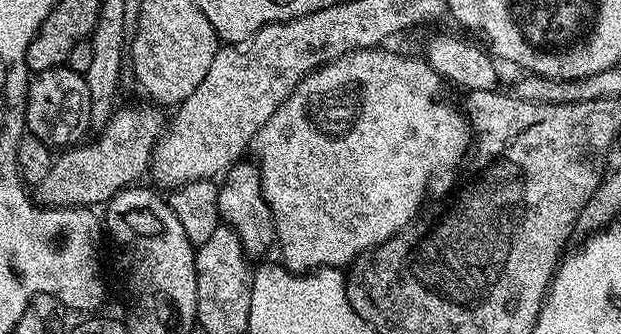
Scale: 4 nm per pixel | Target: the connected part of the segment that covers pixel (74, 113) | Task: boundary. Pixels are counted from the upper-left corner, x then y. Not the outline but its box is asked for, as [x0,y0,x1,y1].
[24,66,91,150]

